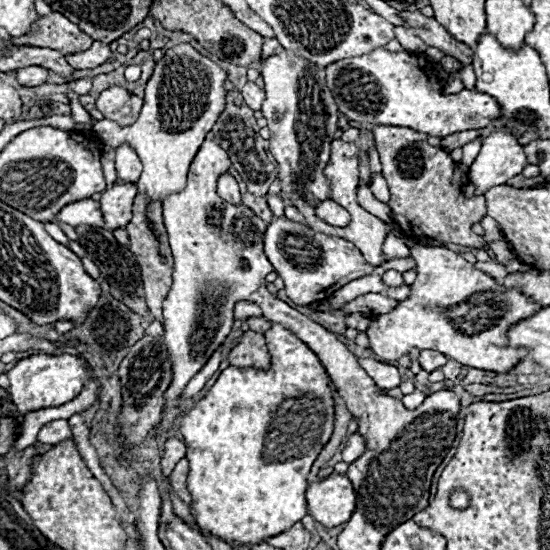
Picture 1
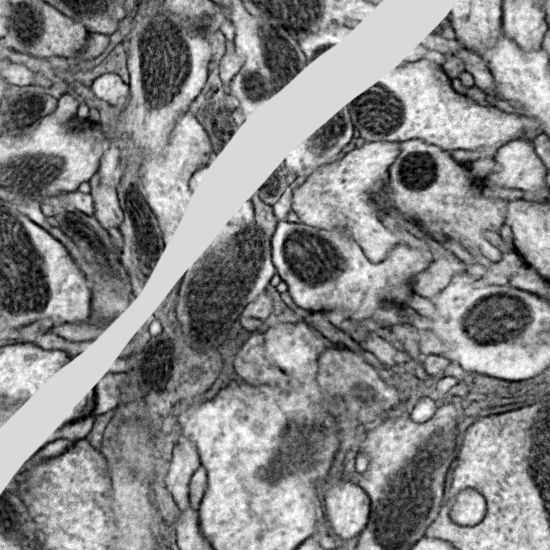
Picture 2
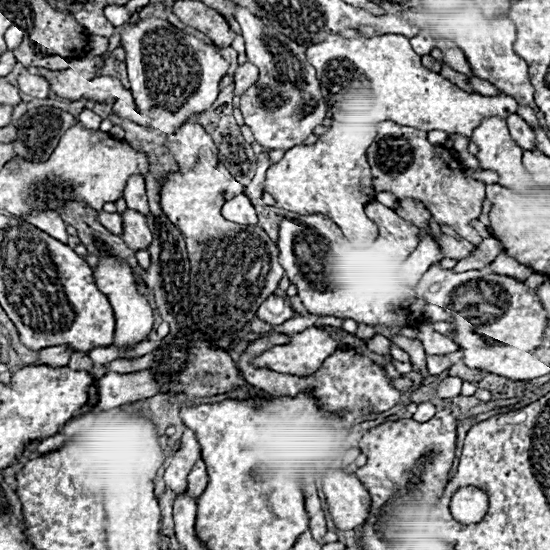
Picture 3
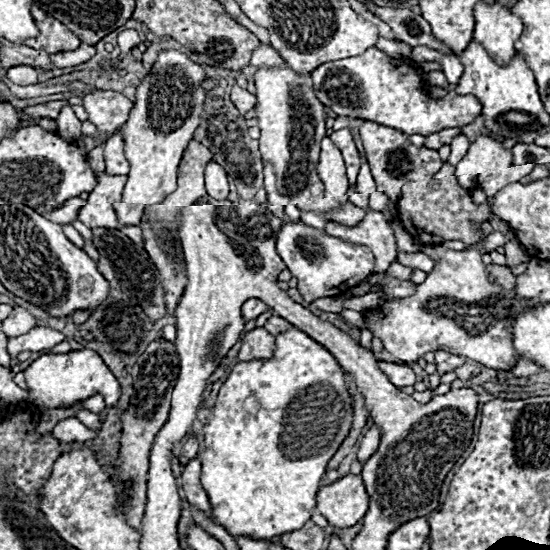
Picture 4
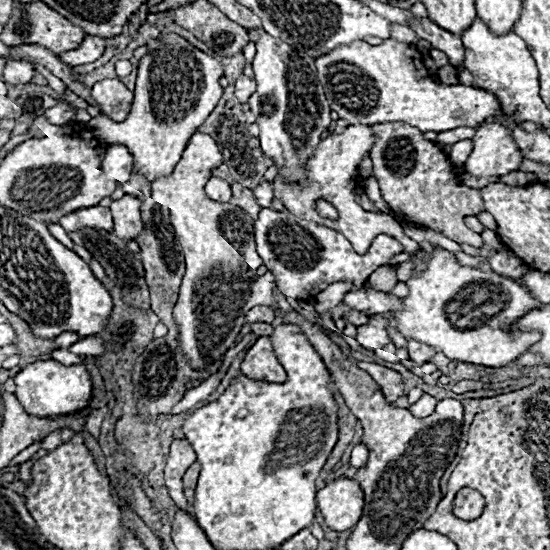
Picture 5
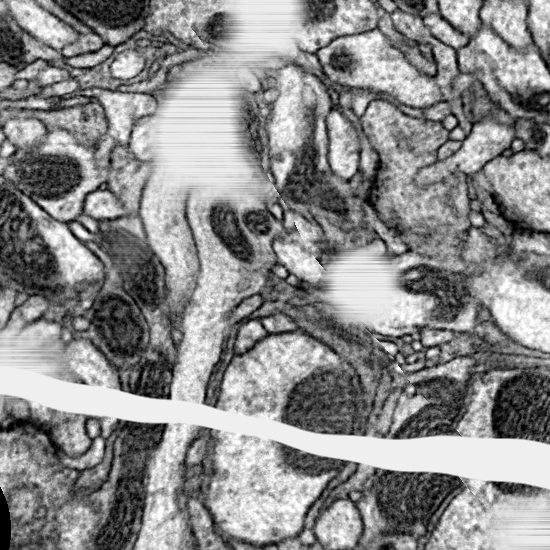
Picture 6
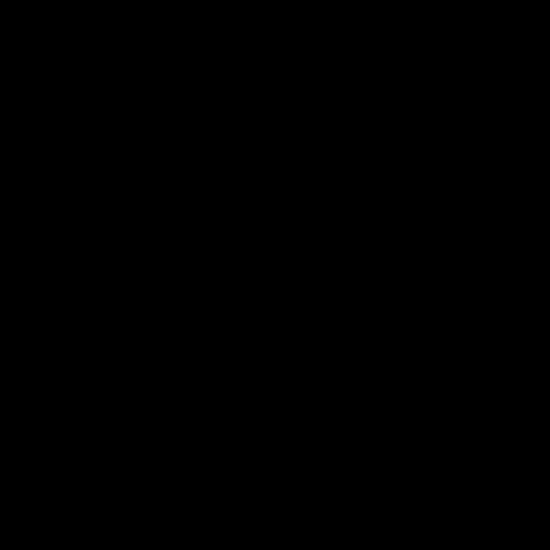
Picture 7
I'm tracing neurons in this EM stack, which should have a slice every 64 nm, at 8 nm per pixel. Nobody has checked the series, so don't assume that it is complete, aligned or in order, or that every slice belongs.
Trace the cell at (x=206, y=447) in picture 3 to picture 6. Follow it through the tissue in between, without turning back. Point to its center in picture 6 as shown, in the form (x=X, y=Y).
(x=257, y=495)

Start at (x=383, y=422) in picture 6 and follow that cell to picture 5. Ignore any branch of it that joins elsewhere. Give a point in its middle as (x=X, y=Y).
(x=360, y=453)

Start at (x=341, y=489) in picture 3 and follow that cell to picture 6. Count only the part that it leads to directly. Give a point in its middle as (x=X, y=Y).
(x=338, y=531)

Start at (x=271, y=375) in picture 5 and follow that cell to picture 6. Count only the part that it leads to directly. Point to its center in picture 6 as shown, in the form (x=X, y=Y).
(x=252, y=331)

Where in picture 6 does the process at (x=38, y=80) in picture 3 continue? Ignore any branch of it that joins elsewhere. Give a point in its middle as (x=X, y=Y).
(x=53, y=75)

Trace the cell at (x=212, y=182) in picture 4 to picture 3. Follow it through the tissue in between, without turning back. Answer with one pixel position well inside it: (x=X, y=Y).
(x=238, y=210)

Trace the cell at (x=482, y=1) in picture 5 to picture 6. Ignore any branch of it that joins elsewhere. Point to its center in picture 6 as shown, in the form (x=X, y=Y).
(x=509, y=20)

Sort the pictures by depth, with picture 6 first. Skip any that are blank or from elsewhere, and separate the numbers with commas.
6, 4, 1, 5, 2, 3

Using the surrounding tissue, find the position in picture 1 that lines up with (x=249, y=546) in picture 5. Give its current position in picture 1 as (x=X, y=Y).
(x=240, y=540)

